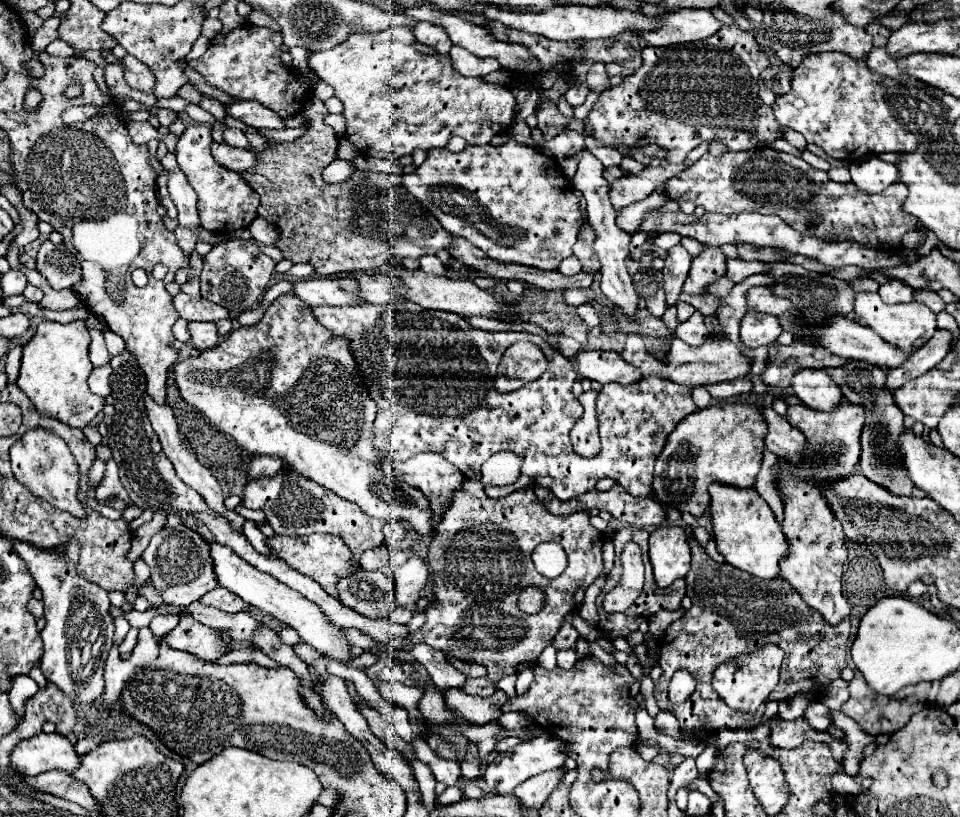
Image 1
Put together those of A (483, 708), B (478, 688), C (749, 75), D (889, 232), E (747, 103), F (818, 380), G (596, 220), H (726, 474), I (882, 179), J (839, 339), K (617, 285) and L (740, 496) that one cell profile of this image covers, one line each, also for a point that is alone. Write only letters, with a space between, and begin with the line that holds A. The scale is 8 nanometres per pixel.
A
B
C E
D
F
G K
H
I
J
L

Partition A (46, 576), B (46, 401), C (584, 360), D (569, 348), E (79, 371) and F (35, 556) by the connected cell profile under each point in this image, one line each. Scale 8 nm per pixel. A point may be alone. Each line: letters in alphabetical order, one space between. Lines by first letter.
A F
B E
C
D

